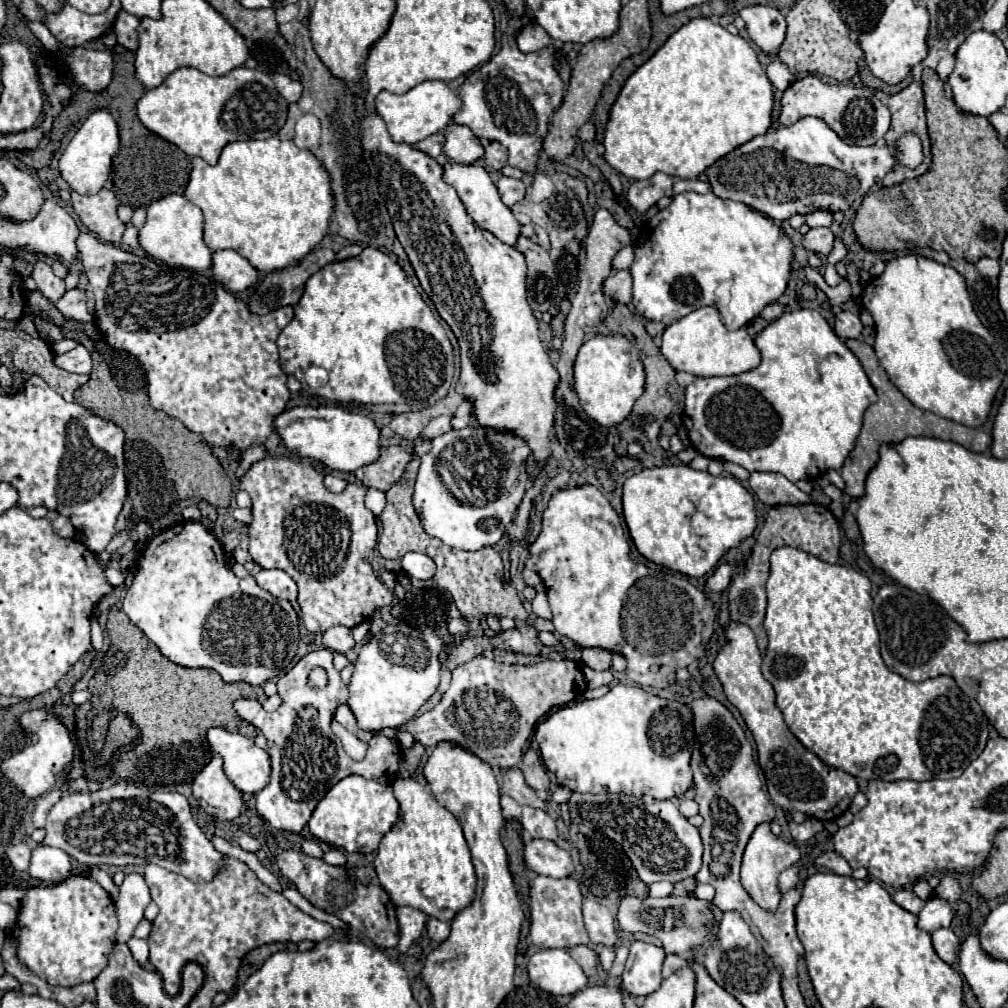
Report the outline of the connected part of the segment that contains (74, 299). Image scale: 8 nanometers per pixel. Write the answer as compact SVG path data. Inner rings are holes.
M80 289L66 291L64 297L58 299L54 305L56 305L56 309L58 309L66 319L74 319L74 321L78 321L78 323L88 323L88 321L92 321L90 311L86 309L86 295L84 295L84 291L80 291Z

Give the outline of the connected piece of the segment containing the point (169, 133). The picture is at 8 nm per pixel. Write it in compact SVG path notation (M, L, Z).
M180 67L172 71L162 85L148 89L136 103L136 115L148 131L174 143L188 157L202 157L210 165L216 165L222 147L230 141L274 137L284 125L286 113L288 113L288 103L284 101L284 97L280 97L272 79L264 71L246 67L236 67L222 77L208 77L206 73L194 67Z

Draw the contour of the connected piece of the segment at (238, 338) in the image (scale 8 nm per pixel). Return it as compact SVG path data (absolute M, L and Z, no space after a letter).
M80 233L78 251L94 291L96 323L114 349L132 353L144 365L150 405L180 419L190 431L200 433L206 443L222 449L236 447L244 453L248 447L266 443L274 431L274 417L284 411L290 399L286 373L278 363L276 339L284 325L292 321L294 309L280 307L264 317L248 313L246 303L228 293L214 277L170 269L150 257L138 257L112 243L102 243L90 233Z

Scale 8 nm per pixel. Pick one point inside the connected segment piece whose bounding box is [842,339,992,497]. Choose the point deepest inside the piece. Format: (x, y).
(892, 417)

